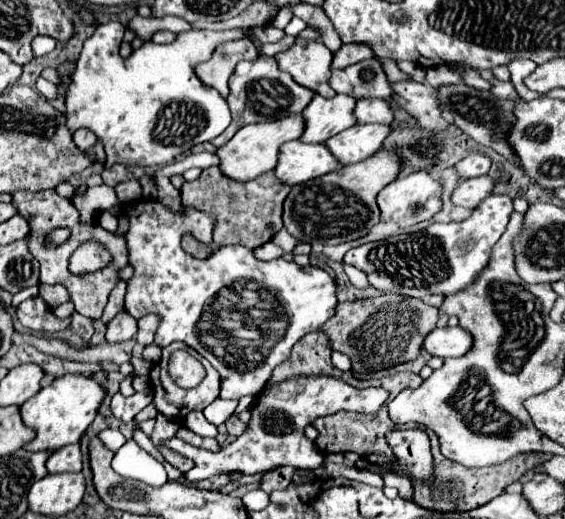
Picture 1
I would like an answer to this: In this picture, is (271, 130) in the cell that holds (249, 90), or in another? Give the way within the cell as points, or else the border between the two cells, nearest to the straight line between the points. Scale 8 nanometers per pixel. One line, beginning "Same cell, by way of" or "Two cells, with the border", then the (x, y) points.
Two cells, with the border (217, 148), (223, 147), (246, 125), (260, 124), (261, 122), (278, 120), (290, 115), (303, 113)

